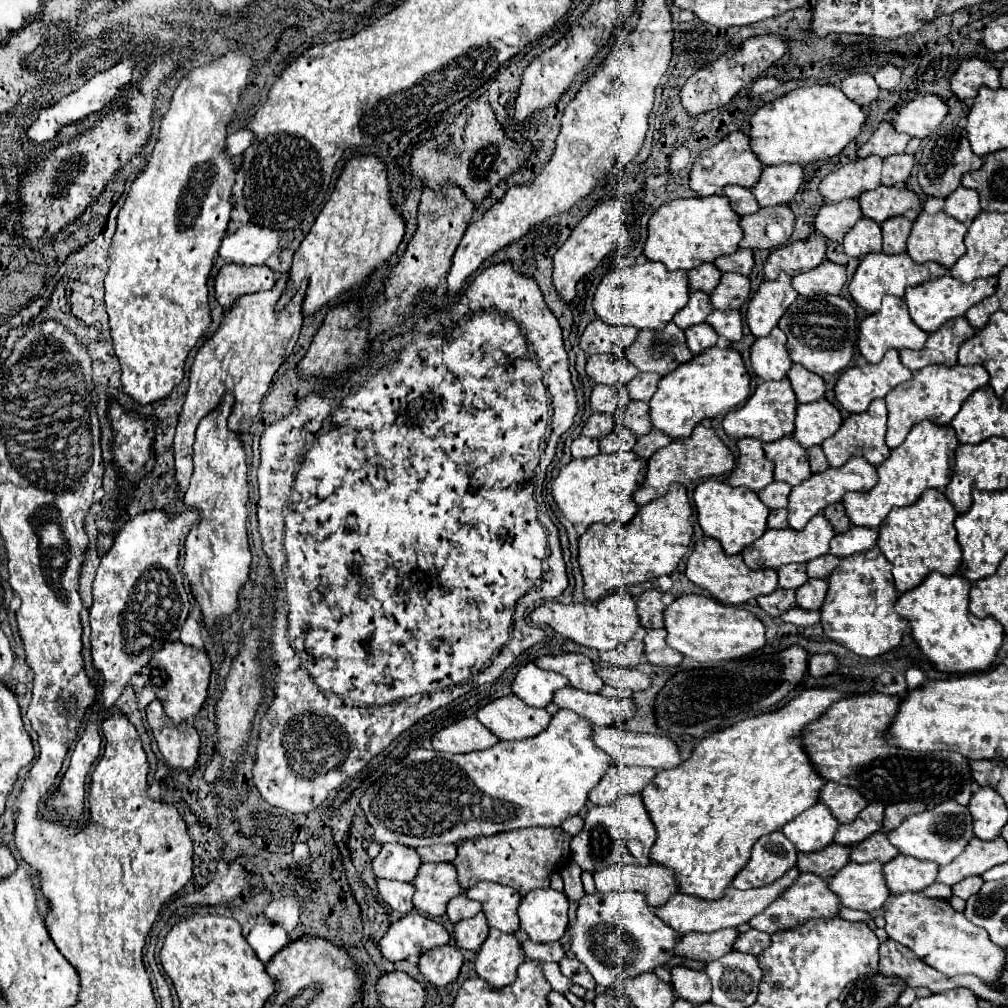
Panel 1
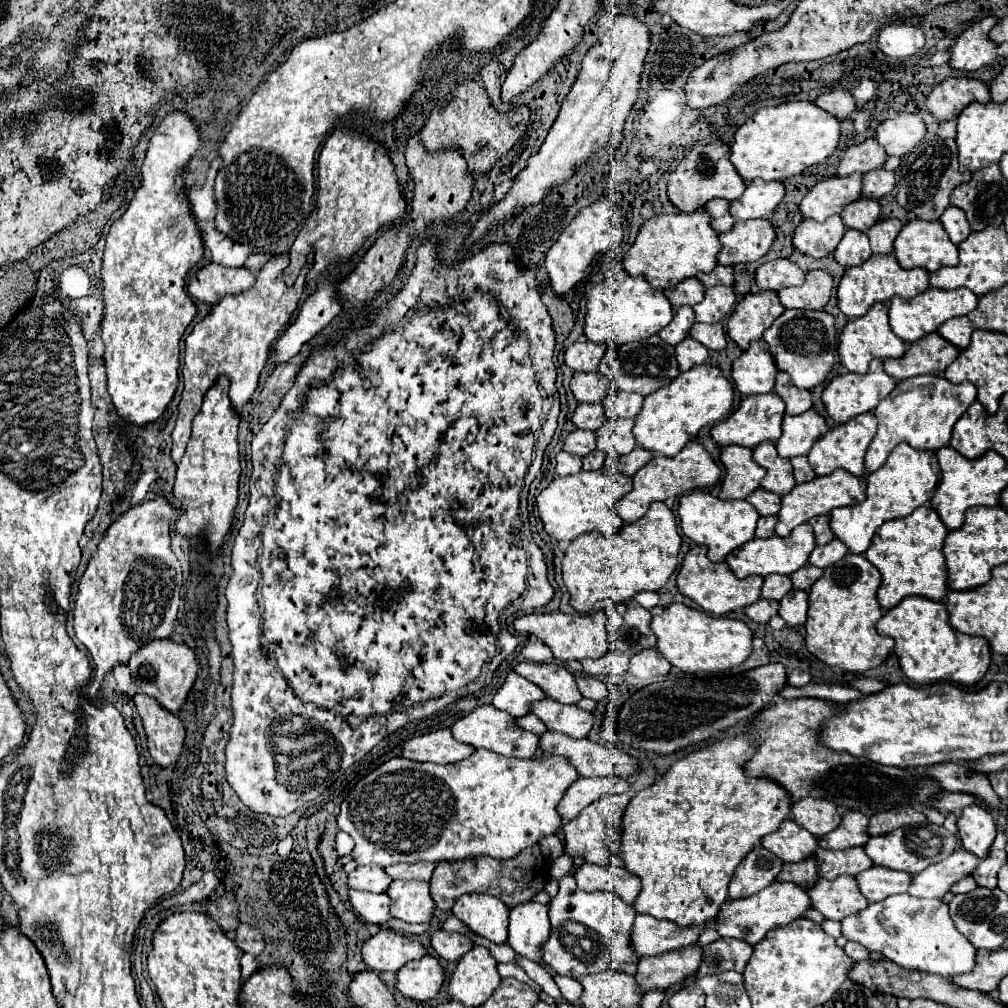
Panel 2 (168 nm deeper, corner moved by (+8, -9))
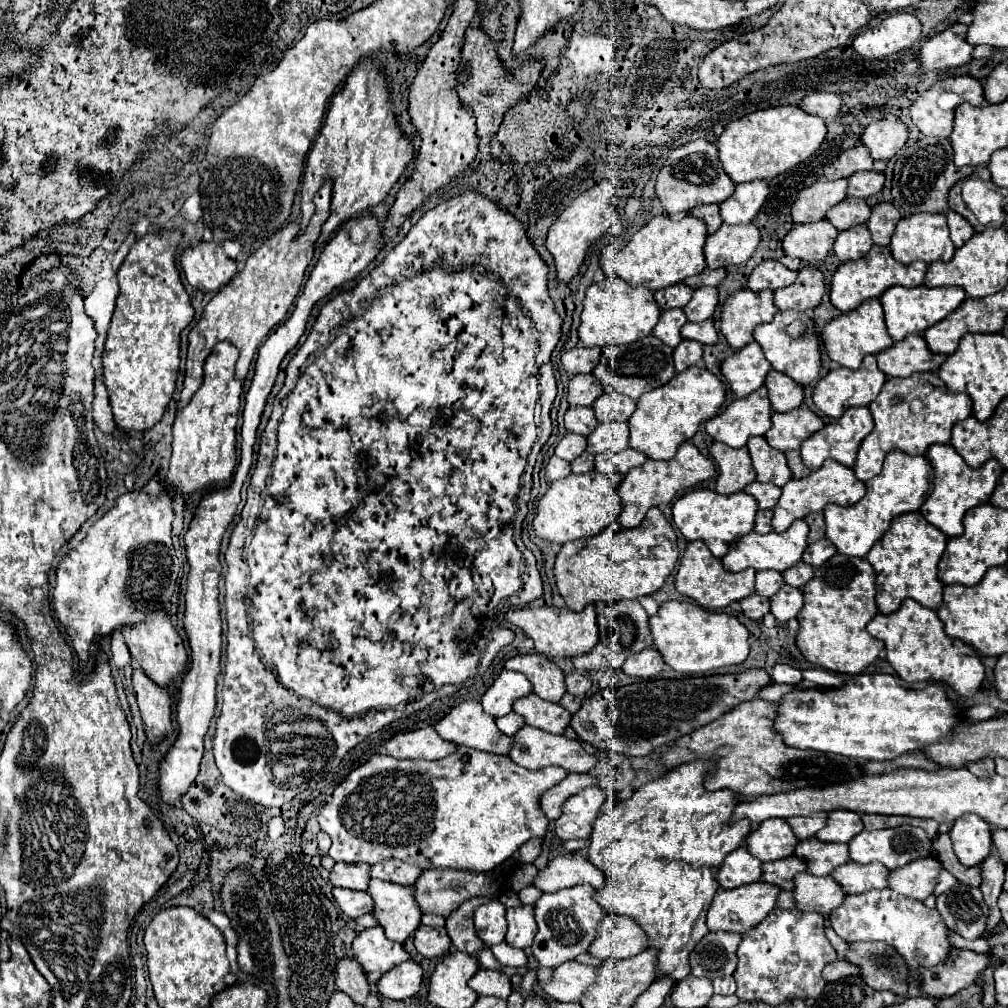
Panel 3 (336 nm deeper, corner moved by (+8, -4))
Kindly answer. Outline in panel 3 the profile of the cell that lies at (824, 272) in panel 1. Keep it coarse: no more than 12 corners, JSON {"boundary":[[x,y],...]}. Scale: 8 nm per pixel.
{"boundary":[[804,266],[792,286],[774,292],[778,310],[814,310],[824,274]]}

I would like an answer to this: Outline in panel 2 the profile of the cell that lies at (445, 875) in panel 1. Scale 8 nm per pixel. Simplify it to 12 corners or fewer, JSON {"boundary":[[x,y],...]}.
{"boundary":[[392,881],[390,913],[426,923],[434,901],[426,881]]}

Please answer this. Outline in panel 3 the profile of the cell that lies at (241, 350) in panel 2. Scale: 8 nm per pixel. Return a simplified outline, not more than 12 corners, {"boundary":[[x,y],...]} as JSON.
{"boundary":[[332,180],[302,230],[288,222],[252,252],[190,330],[184,408],[218,340],[236,376],[300,292]]}

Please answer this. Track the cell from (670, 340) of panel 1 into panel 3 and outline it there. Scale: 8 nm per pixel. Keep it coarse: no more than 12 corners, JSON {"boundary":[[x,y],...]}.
{"boundary":[[654,336],[606,346],[594,376],[638,400],[676,372]]}

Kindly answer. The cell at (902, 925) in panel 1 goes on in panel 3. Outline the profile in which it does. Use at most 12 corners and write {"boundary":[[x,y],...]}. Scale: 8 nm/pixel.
{"boundary":[[890,888],[828,916],[846,940],[884,940],[910,968],[952,950],[936,908]]}

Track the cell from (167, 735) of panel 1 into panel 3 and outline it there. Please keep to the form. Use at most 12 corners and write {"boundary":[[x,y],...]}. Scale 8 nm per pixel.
{"boundary":[[142,668],[132,688],[146,726],[158,744],[172,734],[170,696]]}

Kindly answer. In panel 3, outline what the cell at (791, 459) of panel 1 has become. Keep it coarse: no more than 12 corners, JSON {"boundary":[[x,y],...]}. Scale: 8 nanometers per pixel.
{"boundary":[[760,436],[750,438],[758,482],[782,488],[792,478],[786,456]]}

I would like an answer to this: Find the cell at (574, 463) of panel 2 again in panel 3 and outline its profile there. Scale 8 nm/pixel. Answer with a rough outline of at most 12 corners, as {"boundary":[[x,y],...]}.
{"boundary":[[558,456],[546,464],[550,482],[570,476],[570,464]]}

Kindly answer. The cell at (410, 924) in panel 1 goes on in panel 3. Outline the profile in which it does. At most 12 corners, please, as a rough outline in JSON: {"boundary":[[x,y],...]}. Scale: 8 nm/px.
{"boundary":[[384,928],[360,932],[352,942],[364,972],[388,972],[408,960]]}

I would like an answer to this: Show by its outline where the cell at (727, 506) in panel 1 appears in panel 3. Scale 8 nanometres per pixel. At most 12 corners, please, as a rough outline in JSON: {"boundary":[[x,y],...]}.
{"boundary":[[700,488],[674,502],[686,540],[722,558],[754,530],[756,500]]}

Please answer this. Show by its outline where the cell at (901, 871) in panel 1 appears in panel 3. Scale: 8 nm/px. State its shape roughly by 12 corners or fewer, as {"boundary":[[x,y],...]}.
{"boundary":[[848,862],[830,874],[846,894],[888,886],[884,864]]}

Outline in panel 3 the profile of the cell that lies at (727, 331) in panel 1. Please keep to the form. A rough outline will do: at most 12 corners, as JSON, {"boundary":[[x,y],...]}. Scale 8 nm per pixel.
{"boundary":[[712,320],[686,322],[680,330],[684,340],[716,344]]}

